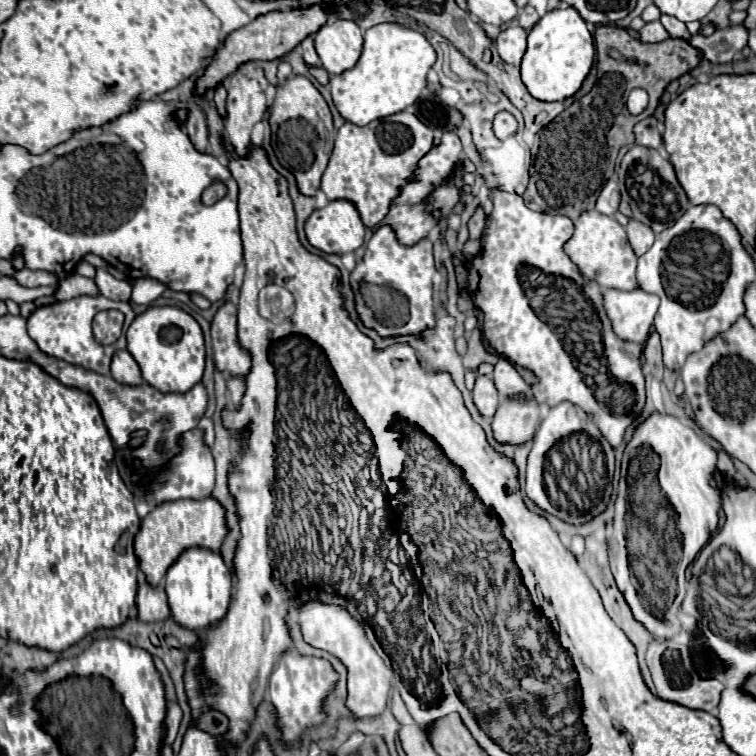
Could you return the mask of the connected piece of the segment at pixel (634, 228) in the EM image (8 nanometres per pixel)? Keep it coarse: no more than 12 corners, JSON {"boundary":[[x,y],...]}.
{"boundary":[[631,218],[625,226],[637,256],[645,254],[655,234],[643,222]]}

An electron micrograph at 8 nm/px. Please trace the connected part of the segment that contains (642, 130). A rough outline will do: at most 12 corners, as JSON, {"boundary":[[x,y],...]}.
{"boundary":[[655,116],[635,124],[635,142],[663,148]]}

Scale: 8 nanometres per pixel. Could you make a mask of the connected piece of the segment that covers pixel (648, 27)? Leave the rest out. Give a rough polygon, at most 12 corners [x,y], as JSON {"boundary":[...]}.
{"boundary":[[659,20],[639,30],[641,42],[663,42],[669,38]]}

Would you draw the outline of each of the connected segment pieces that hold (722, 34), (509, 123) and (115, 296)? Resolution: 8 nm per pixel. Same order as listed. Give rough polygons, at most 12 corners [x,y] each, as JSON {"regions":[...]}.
{"regions":[[[745,26],[695,34],[689,44],[711,64],[727,64],[747,46]],[[497,112],[493,132],[505,140],[517,132],[517,120],[509,112]],[[99,268],[95,284],[111,300],[129,300],[131,286]]]}

